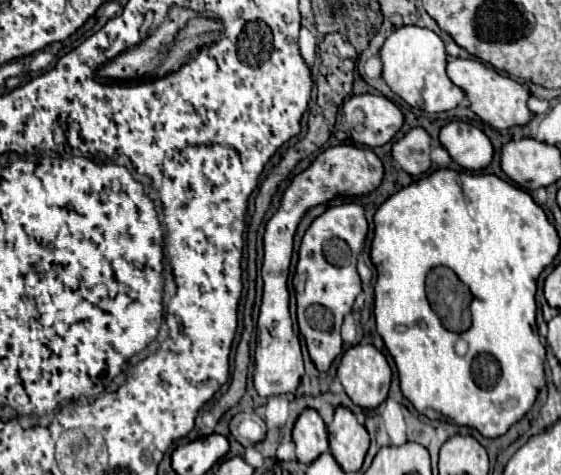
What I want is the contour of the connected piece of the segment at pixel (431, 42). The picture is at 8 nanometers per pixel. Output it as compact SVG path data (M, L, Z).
M404 25L396 29L384 41L380 49L380 59L384 63L382 79L396 95L400 95L412 107L418 107L428 113L440 113L458 107L466 99L464 91L448 79L444 43L430 29L416 27L416 25Z

